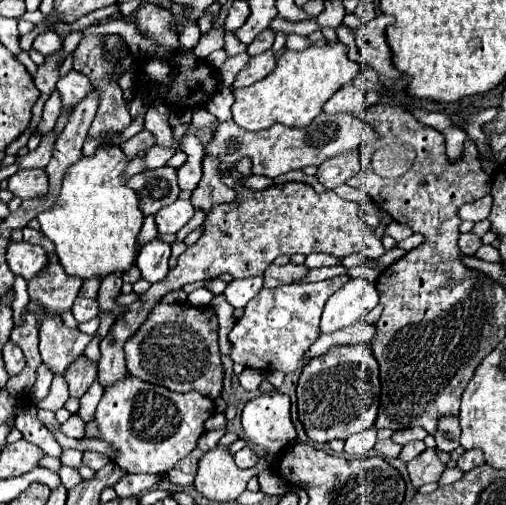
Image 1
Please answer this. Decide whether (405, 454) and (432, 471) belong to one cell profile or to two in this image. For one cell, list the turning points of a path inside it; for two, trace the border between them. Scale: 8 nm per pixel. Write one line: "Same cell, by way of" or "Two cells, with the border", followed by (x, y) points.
Two cells, with the border (407, 464), (410, 461), (412, 461), (412, 459), (418, 457), (418, 455), (421, 455), (427, 448)

